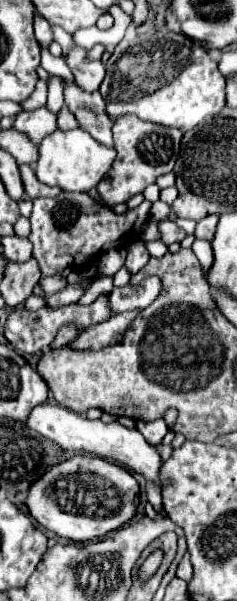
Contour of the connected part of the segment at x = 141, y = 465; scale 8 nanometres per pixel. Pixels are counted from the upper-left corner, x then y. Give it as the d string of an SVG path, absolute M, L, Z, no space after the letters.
M40 404L36 406L30 416L26 418L26 426L40 432L44 438L56 442L64 450L74 450L74 452L84 452L92 456L100 456L106 460L114 460L122 466L134 468L138 474L144 478L160 484L158 480L158 468L162 464L158 452L138 434L138 430L128 430L118 422L102 422L102 420L88 420L82 414L70 412L68 408L56 406L56 404Z

